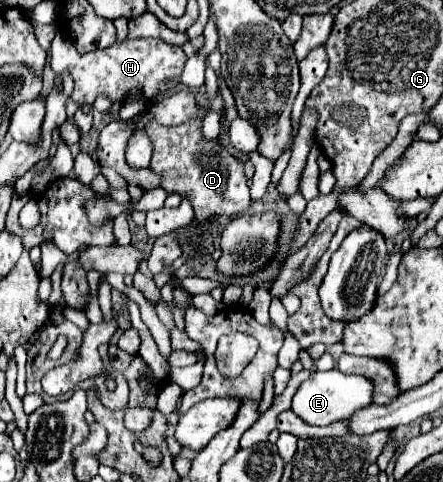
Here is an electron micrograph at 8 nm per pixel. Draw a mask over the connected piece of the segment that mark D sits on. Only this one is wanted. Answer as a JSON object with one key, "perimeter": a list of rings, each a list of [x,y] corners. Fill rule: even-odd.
{"perimeter":[[[203,108],[199,112],[199,118],[195,118],[195,122],[183,124],[183,126],[159,126],[157,122],[153,122],[151,126],[145,128],[153,148],[155,148],[155,166],[151,166],[157,174],[163,176],[161,186],[171,194],[177,192],[181,196],[189,196],[195,208],[195,218],[203,220],[203,218],[211,218],[213,214],[217,216],[235,216],[235,214],[243,214],[249,210],[251,206],[251,198],[249,198],[249,188],[247,188],[247,180],[243,176],[243,166],[235,160],[235,156],[231,152],[227,152],[227,146],[219,146],[219,140],[213,142],[205,142],[201,136],[201,118],[203,118]]]}

